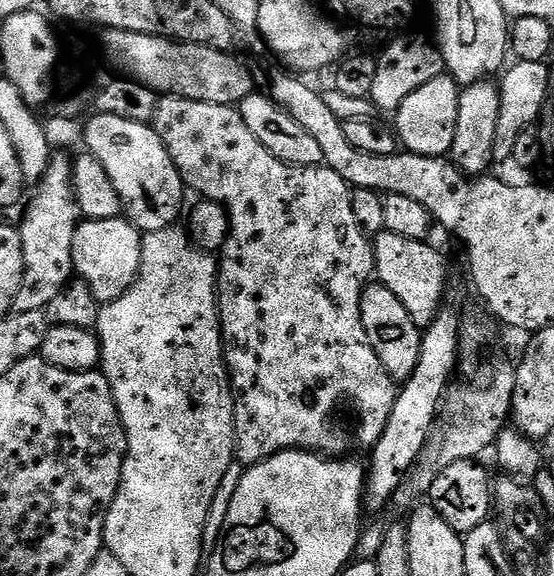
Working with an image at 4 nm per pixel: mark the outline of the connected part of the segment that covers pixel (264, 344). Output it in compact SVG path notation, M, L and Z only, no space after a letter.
M164 95L157 100L156 114L151 124L162 139L166 151L170 151L170 159L180 172L180 178L189 190L192 189L201 198L217 201L228 211L230 231L223 249L218 253L218 276L216 278L216 296L220 306L220 335L224 339L224 361L228 364L228 379L232 383L232 391L236 398L234 407L234 427L236 428L235 460L247 467L273 457L275 453L285 453L287 449L306 449L309 453L318 453L329 459L344 459L349 455L360 455L363 451L371 451L378 443L382 431L386 431L386 419L390 419L390 411L396 402L397 382L382 367L378 355L374 355L374 347L370 347L370 339L366 339L366 327L362 327L362 295L364 288L373 280L376 271L376 251L369 234L358 227L358 219L354 219L354 203L352 189L344 182L338 171L327 165L287 165L282 159L270 155L254 135L250 135L250 127L242 119L239 108L231 105L215 105L202 103L185 97Z

